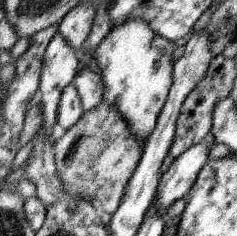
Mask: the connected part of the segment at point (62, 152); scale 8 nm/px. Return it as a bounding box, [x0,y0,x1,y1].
[53,102,142,215]

